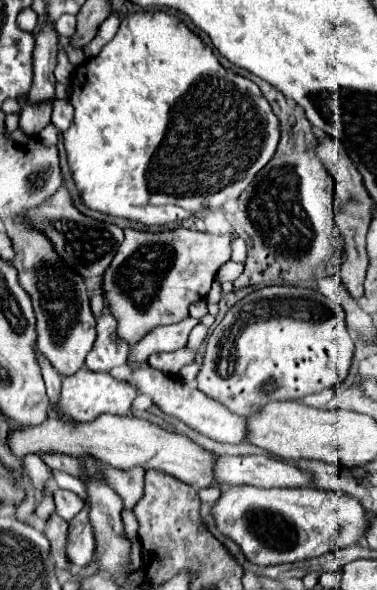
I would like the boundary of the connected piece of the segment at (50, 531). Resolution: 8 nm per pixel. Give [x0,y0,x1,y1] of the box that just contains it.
[44,512,68,570]

